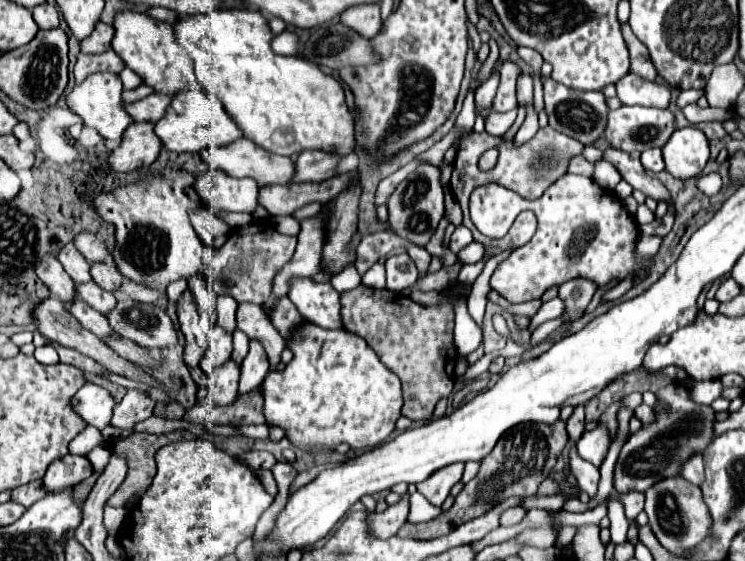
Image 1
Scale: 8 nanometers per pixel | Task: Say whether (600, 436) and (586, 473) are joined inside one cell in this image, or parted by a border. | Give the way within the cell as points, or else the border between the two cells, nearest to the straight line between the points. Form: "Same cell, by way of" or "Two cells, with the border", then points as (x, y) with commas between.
Two cells, with the border (575, 444), (577, 448), (576, 454), (599, 469)

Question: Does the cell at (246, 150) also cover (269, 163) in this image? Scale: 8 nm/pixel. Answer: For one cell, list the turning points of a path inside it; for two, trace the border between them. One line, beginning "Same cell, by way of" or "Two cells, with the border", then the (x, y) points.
Same cell, by way of (258, 161)

